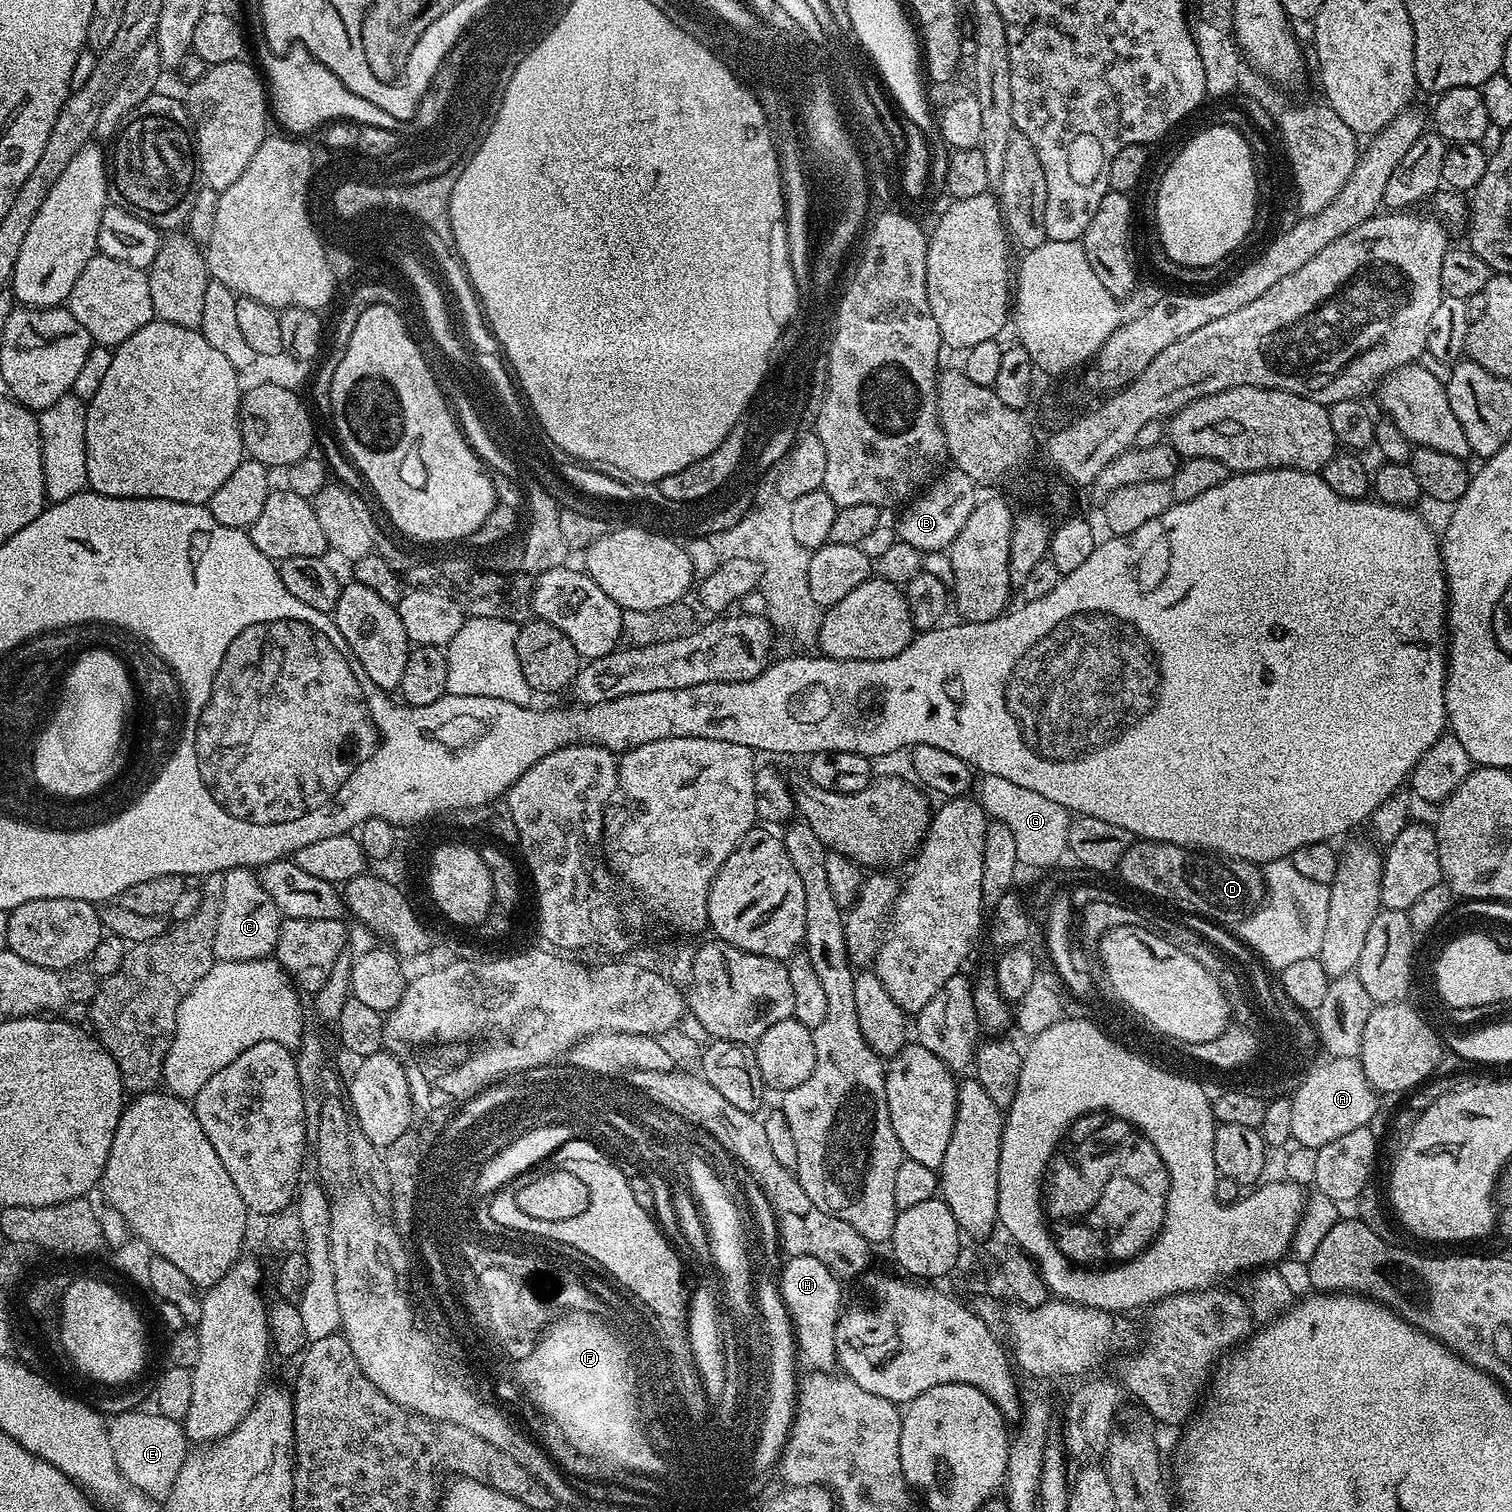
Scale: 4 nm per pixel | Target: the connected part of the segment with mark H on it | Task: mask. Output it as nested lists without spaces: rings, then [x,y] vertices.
[[[788,1256],[779,1269],[779,1292],[795,1333],[795,1347],[816,1370],[828,1370],[836,1364],[836,1318],[842,1298],[836,1283],[837,1277],[818,1258]]]

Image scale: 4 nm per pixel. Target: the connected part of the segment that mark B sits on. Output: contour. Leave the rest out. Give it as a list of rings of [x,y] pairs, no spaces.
[[[955,466],[945,469],[943,473],[937,475],[928,485],[927,488],[913,497],[904,507],[906,507],[895,521],[894,527],[897,532],[899,541],[903,544],[914,546],[921,553],[945,551],[953,542],[954,538],[966,524],[966,519],[973,513],[978,503],[977,485],[965,471]]]

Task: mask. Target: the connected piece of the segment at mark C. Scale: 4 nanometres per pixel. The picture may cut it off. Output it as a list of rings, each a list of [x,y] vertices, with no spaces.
[[[230,868],[224,873],[222,914],[214,934],[217,961],[246,962],[267,960],[275,953],[282,915],[270,894],[263,888],[259,875],[250,868]]]

